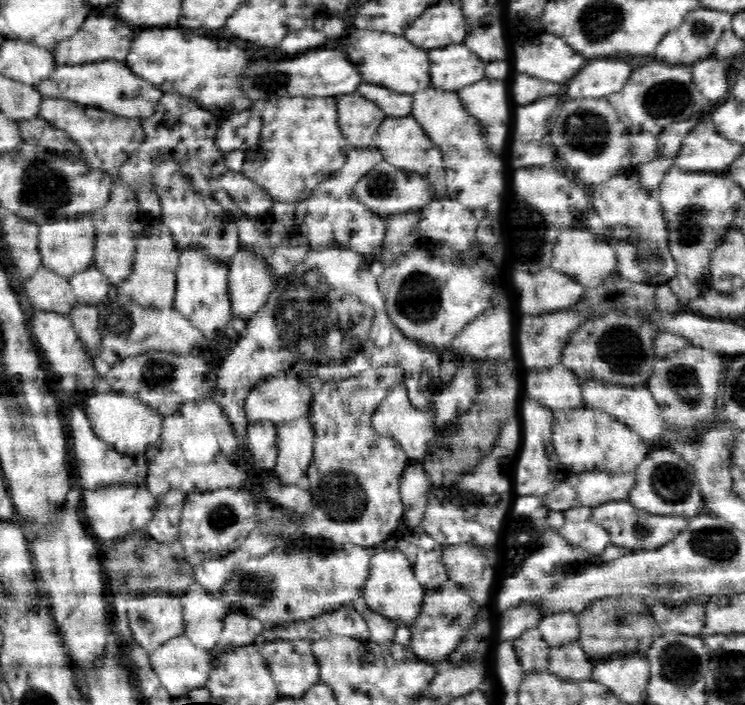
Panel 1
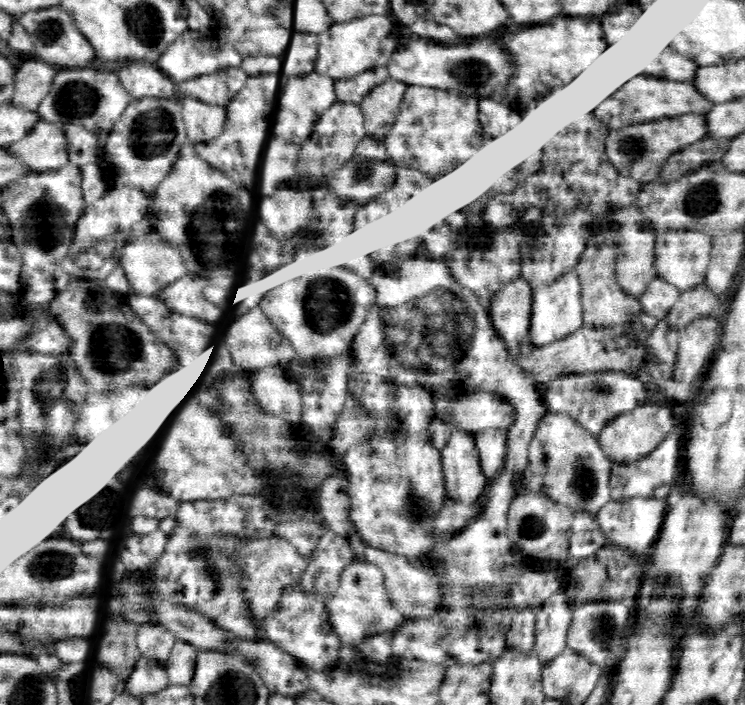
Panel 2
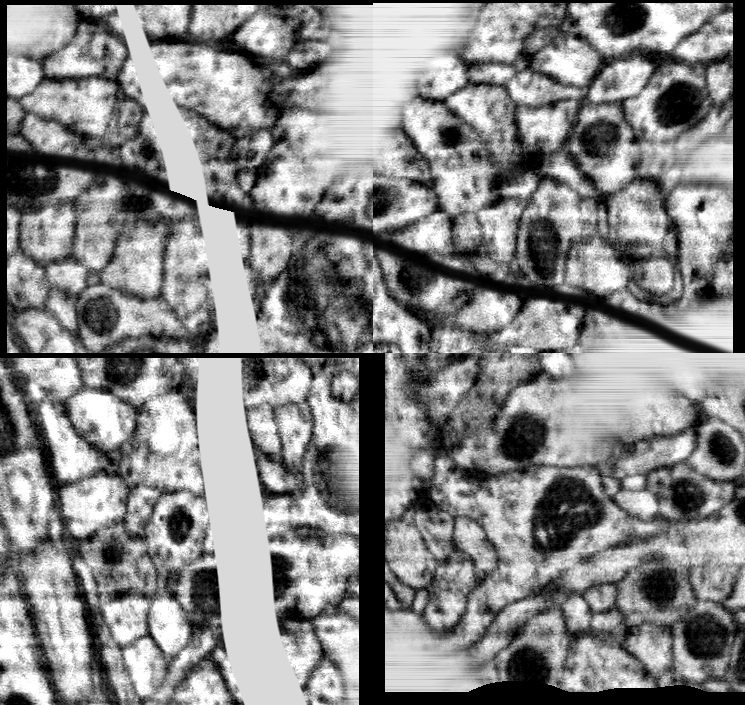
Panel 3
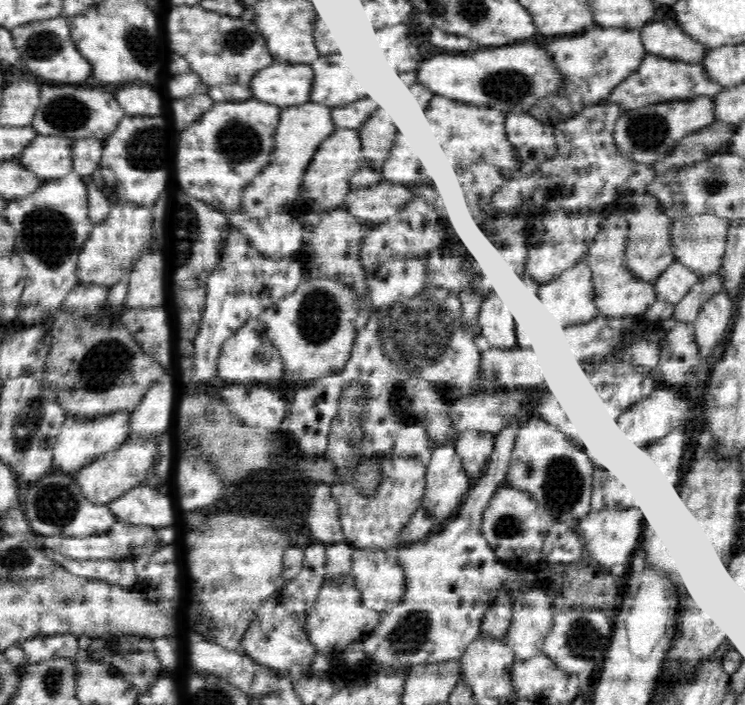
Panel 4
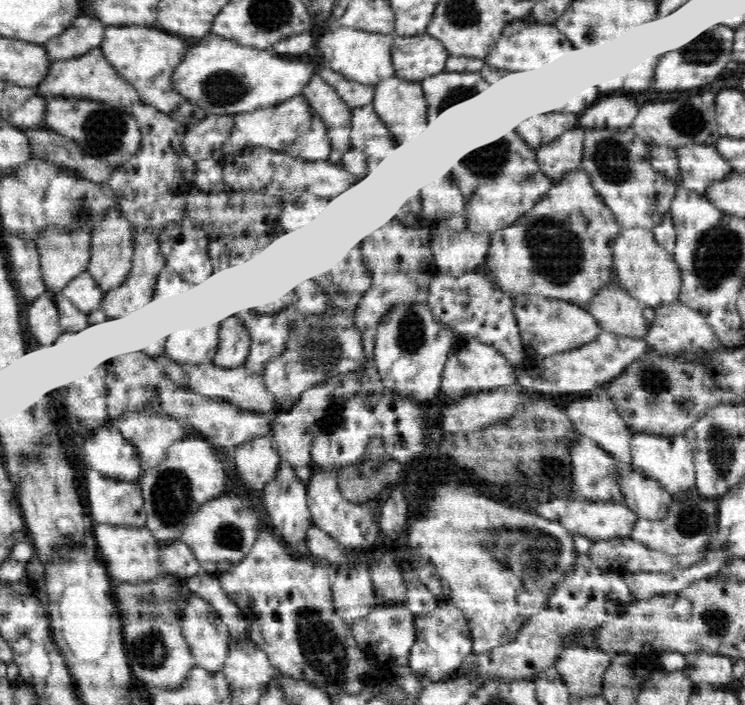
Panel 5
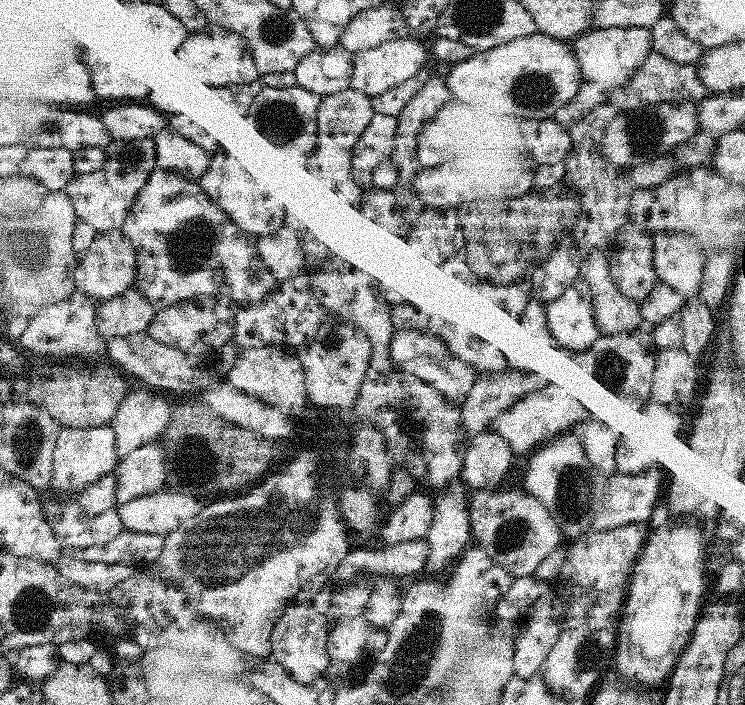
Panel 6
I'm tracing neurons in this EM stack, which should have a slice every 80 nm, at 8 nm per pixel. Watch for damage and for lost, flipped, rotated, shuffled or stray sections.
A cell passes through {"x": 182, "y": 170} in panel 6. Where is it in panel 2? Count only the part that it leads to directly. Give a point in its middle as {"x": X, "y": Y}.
{"x": 200, "y": 121}

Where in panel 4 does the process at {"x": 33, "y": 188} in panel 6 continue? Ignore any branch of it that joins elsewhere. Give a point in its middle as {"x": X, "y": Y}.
{"x": 7, "y": 179}

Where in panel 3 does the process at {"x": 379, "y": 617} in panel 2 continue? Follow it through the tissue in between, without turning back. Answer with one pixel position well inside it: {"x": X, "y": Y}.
{"x": 406, "y": 553}

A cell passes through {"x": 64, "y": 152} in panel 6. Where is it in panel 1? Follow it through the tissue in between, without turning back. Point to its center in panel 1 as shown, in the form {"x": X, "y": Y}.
{"x": 703, "y": 151}

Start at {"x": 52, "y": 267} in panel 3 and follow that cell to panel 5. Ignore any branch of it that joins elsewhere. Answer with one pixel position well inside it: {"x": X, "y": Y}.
{"x": 83, "y": 290}

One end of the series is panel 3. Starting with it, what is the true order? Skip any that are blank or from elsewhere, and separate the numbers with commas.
3, 1, 2, 4, 5, 6

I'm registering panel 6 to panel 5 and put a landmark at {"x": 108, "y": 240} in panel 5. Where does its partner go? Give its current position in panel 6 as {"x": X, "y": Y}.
{"x": 638, "y": 241}

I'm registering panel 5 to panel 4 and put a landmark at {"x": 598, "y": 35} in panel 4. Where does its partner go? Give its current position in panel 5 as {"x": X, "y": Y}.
{"x": 150, "y": 29}

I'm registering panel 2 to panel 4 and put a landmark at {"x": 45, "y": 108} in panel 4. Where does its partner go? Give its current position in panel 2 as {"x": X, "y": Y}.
{"x": 54, "y": 96}

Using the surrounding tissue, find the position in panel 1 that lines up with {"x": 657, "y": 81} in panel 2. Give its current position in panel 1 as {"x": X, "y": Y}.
{"x": 95, "y": 70}

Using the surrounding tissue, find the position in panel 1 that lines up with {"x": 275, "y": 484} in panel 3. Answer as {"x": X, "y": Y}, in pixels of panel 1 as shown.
{"x": 270, "y": 495}

